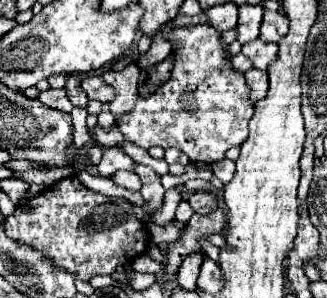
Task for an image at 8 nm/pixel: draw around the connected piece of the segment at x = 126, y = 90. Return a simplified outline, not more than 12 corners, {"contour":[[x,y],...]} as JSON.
{"contour":[[134,62],[118,72],[102,72],[114,88],[114,118],[132,110],[140,68]]}

